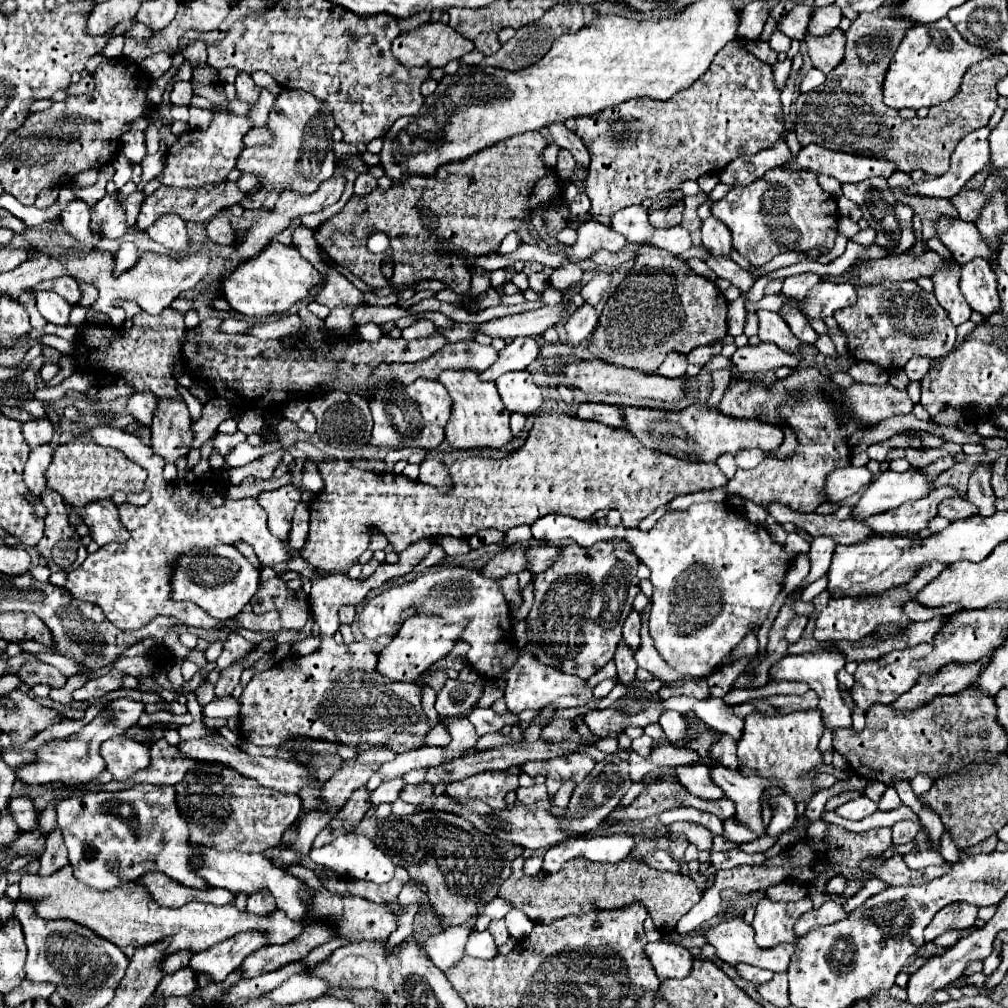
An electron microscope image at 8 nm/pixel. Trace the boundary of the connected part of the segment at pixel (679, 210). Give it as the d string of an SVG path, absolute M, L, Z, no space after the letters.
M683 201L675 203L669 209L661 209L661 211L649 213L649 223L655 229L669 229L669 227L681 225L681 219L683 219Z

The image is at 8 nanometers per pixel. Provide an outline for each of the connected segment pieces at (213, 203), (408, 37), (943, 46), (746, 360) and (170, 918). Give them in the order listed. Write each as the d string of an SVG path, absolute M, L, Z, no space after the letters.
M223 181L221 185L215 185L215 189L169 189L169 187L163 185L143 201L137 223L135 223L135 229L137 231L147 231L149 225L153 225L161 215L167 215L167 213L175 213L183 221L209 223L221 209L239 203L243 197L245 197L245 193L241 193L237 189L237 183L229 183L229 181Z
M423 23L417 29L405 35L399 35L393 41L393 57L407 69L409 67L429 67L429 69L445 67L449 61L461 59L469 51L473 51L473 43L465 41L465 37L461 37L455 29L443 23Z
M943 17L941 21L933 21L933 25L917 25L905 35L889 65L883 83L885 105L899 111L905 107L919 109L919 107L939 105L941 101L949 101L959 91L961 79L967 73L967 69L973 63L979 63L995 53L1001 51L967 43L961 37L961 33L953 29L949 17Z
M759 343L759 345L745 345L739 347L733 357L733 365L739 369L741 375L777 369L777 367L799 367L803 361L801 353L785 353L773 343Z
M67 865L67 867L63 867L63 869L59 869L57 873L53 873L53 875L49 875L49 877L41 877L41 875L31 875L31 873L25 873L23 877L21 877L21 897L25 897L25 899L41 899L41 903L37 905L37 913L43 917L43 919L59 919L59 917L69 917L71 921L77 921L77 923L81 923L81 925L85 925L85 927L89 927L89 929L93 929L93 931L97 931L97 935L101 935L101 937L105 937L107 941L111 941L111 943L115 943L129 959L133 957L133 953L135 953L135 949L137 947L141 947L141 945L153 945L153 943L159 943L159 941L165 941L165 939L169 939L169 947L167 947L167 951L165 951L165 957L169 957L169 955L173 955L173 953L177 953L177 951L183 951L183 949L187 949L187 951L191 951L191 953L199 953L199 951L205 951L205 949L209 949L209 947L213 947L215 943L221 943L221 941L225 941L225 939L231 939L233 935L237 935L237 933L245 933L245 931L261 931L263 935L265 935L265 939L267 939L267 945L283 945L283 943L289 943L289 941L293 941L293 939L297 939L299 935L301 935L301 931L303 931L303 927L299 925L299 923L295 923L295 921L291 921L285 913L281 913L281 911L273 911L271 915L267 915L267 917L257 917L257 915L253 915L253 913L247 913L247 911L239 911L233 903L229 903L229 905L211 905L211 903L185 903L183 907L179 907L179 909L161 909L159 905L153 905L153 901L149 901L149 897L141 897L141 893L129 893L129 885L133 885L133 881L131 883L127 883L127 885L121 885L121 887L117 887L117 889L109 889L109 891L97 891L97 889L93 889L93 887L89 887L89 885L83 885L81 881L77 881L75 877L73 877L73 869L71 869L71 865Z

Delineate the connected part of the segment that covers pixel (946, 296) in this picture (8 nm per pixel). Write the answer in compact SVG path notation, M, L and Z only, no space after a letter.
M947 259L945 263L947 263L947 267L937 269L937 273L933 277L935 297L941 303L941 307L945 309L945 313L949 315L949 319L953 321L953 325L961 325L961 323L969 321L969 317L971 317L971 309L969 309L965 297L961 297L961 293L959 293L961 265L955 259Z

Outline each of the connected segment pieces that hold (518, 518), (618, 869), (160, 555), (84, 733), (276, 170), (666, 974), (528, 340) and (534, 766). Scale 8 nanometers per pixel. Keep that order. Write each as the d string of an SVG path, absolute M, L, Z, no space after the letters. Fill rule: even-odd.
M555 411L537 415L525 445L505 459L467 457L467 451L449 451L441 457L445 459L445 467L449 469L453 479L451 489L437 489L421 481L407 479L405 475L365 471L353 467L345 459L321 463L319 473L325 481L325 491L315 495L315 499L309 505L311 523L307 541L301 547L301 557L309 561L317 571L347 573L343 569L349 569L369 547L373 531L381 531L397 549L397 553L401 553L421 539L443 535L463 539L473 537L477 531L487 527L509 531L517 525L531 525L533 521L537 521L537 517L543 517L545 513L561 513L575 519L587 519L597 511L603 511L611 501L619 505L623 525L637 527L641 519L651 515L657 507L667 505L677 495L709 491L725 487L729 483L729 479L721 473L721 469L715 463L681 461L665 453L647 449L629 431L609 429L607 425L597 425L595 421L581 421L579 417L569 417L565 413Z
M519 855L513 861L511 877L501 885L499 899L511 903L511 907L521 909L535 923L549 923L553 919L587 913L591 909L615 909L627 901L641 901L647 905L655 927L663 933L675 931L677 921L701 899L695 881L683 873L659 871L637 861L625 859L619 863L600 863L594 861L569 861L557 873L523 873L525 857Z
M105 425L81 431L79 437L93 439L97 445L115 447L123 451L131 461L135 461L149 473L145 481L145 489L151 491L153 499L145 507L119 505L121 525L125 525L125 529L131 535L129 541L109 543L101 547L97 553L87 555L83 565L67 575L67 583L65 583L65 589L71 593L71 597L99 605L115 627L125 629L125 631L135 629L139 627L141 615L179 615L179 621L183 617L185 625L201 627L201 629L213 629L217 623L221 623L221 621L213 621L213 617L197 609L197 605L193 603L171 601L169 577L173 571L173 563L177 561L179 555L183 555L191 547L211 549L213 545L219 545L219 543L233 545L235 541L245 541L255 549L255 555L259 557L263 567L289 561L289 553L285 545L277 537L271 535L267 527L265 511L261 509L257 499L223 497L225 499L223 507L215 509L209 505L209 499L213 495L217 493L221 495L221 485L215 479L217 471L211 471L213 481L203 479L191 485L177 487L175 483L167 483L163 479L165 461L157 457L151 451L151 447L143 445L139 437L127 431L121 431L121 429L115 429L115 427L105 427ZM159 603L167 603L165 609L161 609Z
M117 699L113 703L109 703L109 709L105 715L113 715L111 721L107 717L95 717L89 725L85 725L81 731L65 737L65 741L59 741L57 747L39 747L35 753L37 753L37 759L15 769L15 775L19 781L27 783L27 785L45 785L45 783L63 783L63 785L71 785L71 783L87 783L89 779L97 777L103 769L105 769L105 763L103 763L103 757L99 753L99 747L103 741L115 737L115 735L123 735L125 729L129 729L129 725L137 723L137 719L141 717L141 713L145 711L145 705L143 703L137 703L133 699Z
M283 89L275 101L267 127L273 131L273 145L269 147L245 147L237 159L241 173L255 175L267 191L263 207L273 207L279 193L289 189L299 195L311 195L319 185L335 171L335 155L331 147L331 131L335 129L333 117L321 113L321 103L313 101L309 93Z
M663 939L657 943L647 943L645 955L655 969L659 983L663 983L667 979L683 979L691 971L693 957L687 955L687 949L683 949L679 945L671 945Z
M517 337L511 345L507 345L503 351L499 351L497 361L485 369L479 379L481 381L497 381L501 373L509 371L523 371L531 361L535 361L539 355L539 343L533 337Z
M573 753L567 757L557 757L549 761L529 761L521 765L521 771L531 777L543 775L555 781L573 781L577 787L595 767L595 759L589 755Z

